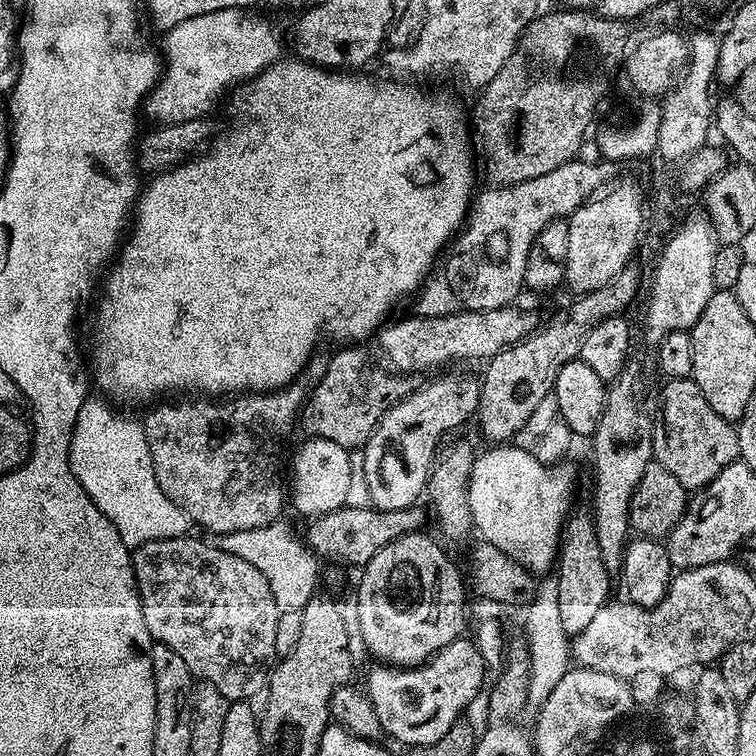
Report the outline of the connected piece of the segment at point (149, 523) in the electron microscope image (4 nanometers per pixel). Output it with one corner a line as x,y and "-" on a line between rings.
85,400
76,420
68,451
74,478
78,478
82,490
90,494
94,506
110,518
114,530
118,530
129,550
135,550
146,542
185,535
190,528
188,515
162,494
158,478
154,478
150,446
144,437
141,421
123,416
119,407
100,400

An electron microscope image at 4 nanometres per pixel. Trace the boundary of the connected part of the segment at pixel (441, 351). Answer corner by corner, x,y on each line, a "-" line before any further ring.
511,304
506,307
496,307
494,310
459,312
456,315
412,314
409,315
410,318
381,327
376,339
378,338
378,344
389,361
386,362
395,371
422,372
464,358
489,360
501,350
517,344
535,331
538,320
517,306

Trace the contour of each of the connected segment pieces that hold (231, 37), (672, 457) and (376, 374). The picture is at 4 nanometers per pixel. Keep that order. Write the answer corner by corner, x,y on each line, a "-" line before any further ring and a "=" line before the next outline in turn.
236,10
198,14
198,18
186,18
178,26
167,29
162,48
162,75
155,88
148,93
146,112
161,125
181,124
187,120
207,117
207,112
216,104
216,99
241,82
259,76
264,69
281,59
280,40
272,33
272,28
264,20
255,20
252,14
241,14
=
691,378
687,380
663,381
664,389
660,392
660,421
652,426
652,454
655,463
661,464
686,490
699,490
726,466
740,460
738,434
733,421
714,414
714,406
702,398
702,390
=
344,346
336,350
340,352
331,353
326,374
302,409
302,428
304,424
309,437
329,440
349,450
363,449
377,422
388,413
388,396
401,395
399,382
388,376
389,369
372,364
371,358
360,348
363,347

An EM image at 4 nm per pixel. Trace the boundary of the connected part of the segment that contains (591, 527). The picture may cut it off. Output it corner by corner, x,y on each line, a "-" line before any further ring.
573,511
564,522
562,543
558,553
558,563
554,568
554,579
558,582
558,611
562,630
570,638
590,626
594,614
609,603
608,591
613,580
606,570
606,562
602,562
602,550
598,550
596,526
587,511

